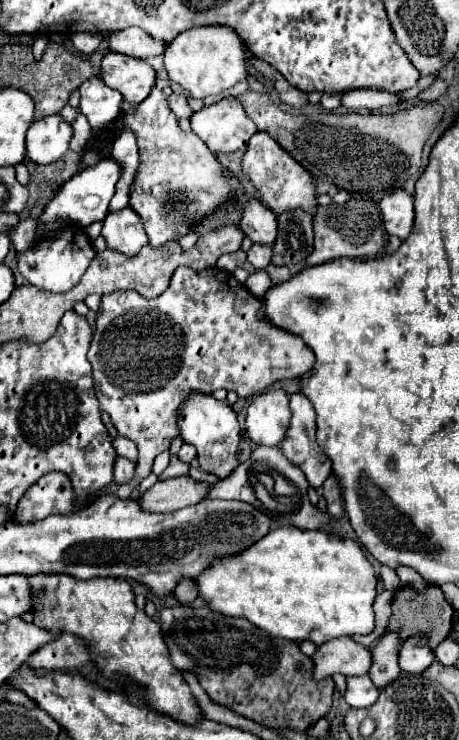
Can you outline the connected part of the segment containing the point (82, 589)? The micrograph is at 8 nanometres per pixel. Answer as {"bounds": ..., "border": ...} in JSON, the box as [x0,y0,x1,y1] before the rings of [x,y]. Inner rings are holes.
{"bounds":[28,574,202,722],"border":[[[30,574],[28,582],[34,594],[32,616],[36,626],[54,632],[72,632],[90,642],[98,670],[106,678],[124,674],[136,684],[146,686],[148,694],[144,702],[150,708],[182,722],[198,722],[198,718],[202,718],[196,698],[182,680],[180,670],[176,670],[168,658],[158,622],[136,608],[134,592],[126,578],[78,580],[68,574]]]}

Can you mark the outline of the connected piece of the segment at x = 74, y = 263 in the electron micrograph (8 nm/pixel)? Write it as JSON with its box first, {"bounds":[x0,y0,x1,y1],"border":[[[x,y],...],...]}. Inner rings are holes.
{"bounds":[16,226,96,294],"border":[[[72,226],[70,232],[60,232],[60,236],[56,234],[56,236],[40,238],[38,242],[32,242],[28,250],[16,254],[16,260],[18,260],[20,274],[28,280],[28,284],[46,292],[62,294],[80,282],[80,278],[88,270],[94,256],[96,256],[96,250],[92,248],[90,238],[78,226]]]}

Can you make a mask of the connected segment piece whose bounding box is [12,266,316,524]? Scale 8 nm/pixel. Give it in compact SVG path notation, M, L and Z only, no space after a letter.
M180 266L166 292L152 300L134 292L102 296L102 312L96 320L88 360L94 368L94 390L100 408L110 414L118 436L132 440L138 448L136 474L128 484L112 482L80 504L74 498L70 478L62 472L50 472L34 482L18 502L12 516L16 524L80 512L102 494L128 500L150 474L154 458L168 450L170 440L178 436L174 410L190 390L210 394L216 388L230 388L242 398L252 398L276 380L300 378L314 366L316 358L300 336L274 326L262 314L260 298L238 284L230 272L218 268L196 272Z

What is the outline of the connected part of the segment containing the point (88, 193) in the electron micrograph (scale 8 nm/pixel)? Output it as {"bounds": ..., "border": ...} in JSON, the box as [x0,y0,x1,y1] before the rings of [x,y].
{"bounds":[36,158,122,238],"border":[[[102,158],[98,164],[88,166],[82,172],[74,174],[68,182],[64,182],[58,188],[56,196],[52,198],[52,202],[46,206],[44,214],[40,216],[36,238],[40,238],[42,232],[54,234],[54,230],[58,230],[58,226],[62,226],[62,222],[78,222],[78,226],[86,228],[92,222],[104,220],[108,214],[108,204],[114,196],[116,182],[120,180],[120,176],[122,176],[122,166],[114,158]]]}

